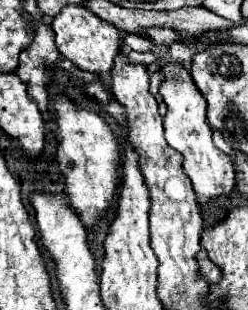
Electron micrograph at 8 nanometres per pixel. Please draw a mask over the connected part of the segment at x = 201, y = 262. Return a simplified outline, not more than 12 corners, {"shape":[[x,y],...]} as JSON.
{"shape":[[204,250],[196,254],[200,276],[210,284],[220,280],[220,268],[208,260]]}

